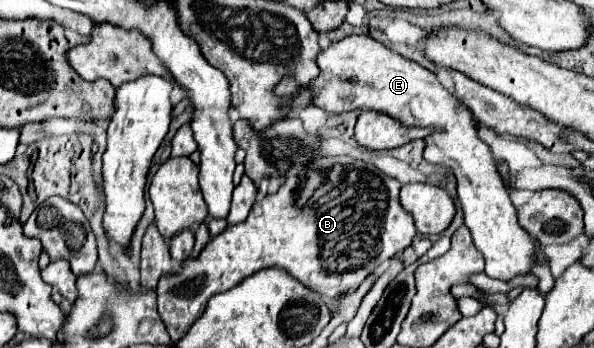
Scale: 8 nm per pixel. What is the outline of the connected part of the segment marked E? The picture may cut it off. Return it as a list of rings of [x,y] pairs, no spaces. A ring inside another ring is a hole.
[[[348,36],[340,42],[330,44],[326,50],[318,54],[318,66],[320,66],[320,76],[312,82],[314,86],[314,106],[326,108],[332,114],[362,108],[362,110],[376,110],[382,114],[388,114],[392,118],[398,118],[406,126],[434,126],[438,128],[430,136],[424,138],[424,158],[430,164],[440,164],[446,166],[454,176],[456,176],[456,190],[458,190],[458,200],[464,212],[464,224],[472,232],[474,246],[482,252],[486,260],[486,274],[498,280],[510,280],[516,274],[530,272],[532,264],[532,254],[534,254],[534,244],[530,240],[530,234],[518,224],[518,214],[516,208],[510,202],[510,196],[504,188],[504,182],[496,170],[496,162],[490,154],[488,144],[478,136],[478,122],[474,120],[474,114],[470,108],[466,108],[448,88],[440,84],[434,72],[426,70],[424,66],[406,60],[404,56],[388,50],[382,46],[378,40],[370,36]]]

